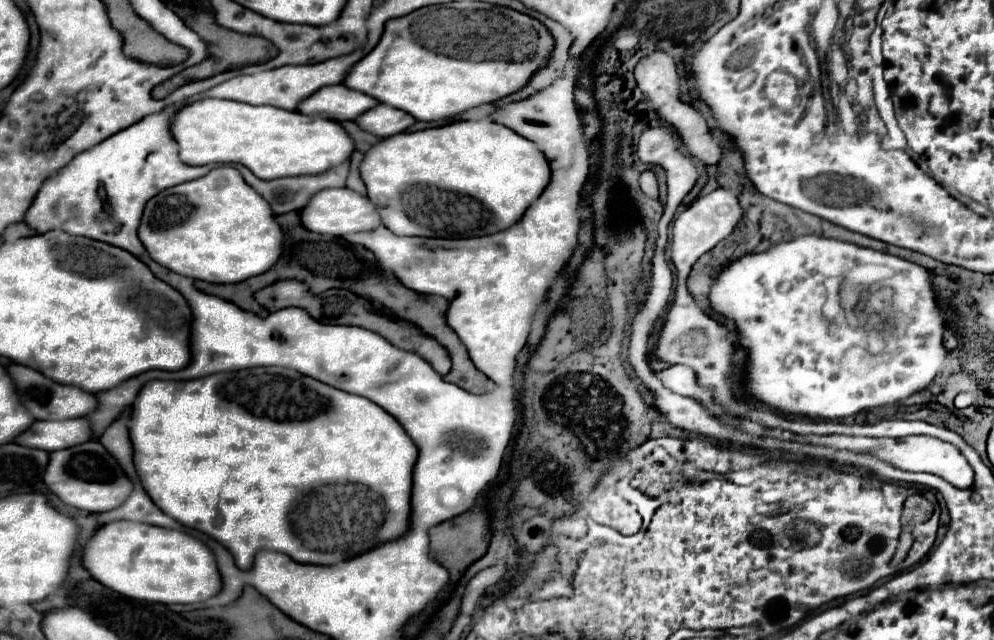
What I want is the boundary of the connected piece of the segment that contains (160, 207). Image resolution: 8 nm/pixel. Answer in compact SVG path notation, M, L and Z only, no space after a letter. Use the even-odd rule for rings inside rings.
M218 166L202 178L152 196L142 214L138 238L160 266L216 284L234 284L258 276L272 268L282 252L282 230L270 206L232 166Z

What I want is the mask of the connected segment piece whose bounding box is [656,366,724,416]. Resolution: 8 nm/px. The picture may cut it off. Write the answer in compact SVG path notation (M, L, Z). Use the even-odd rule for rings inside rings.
M670 366L670 368L662 370L662 372L658 372L656 376L674 394L680 394L680 396L686 396L686 398L694 398L712 416L724 416L724 410L714 402L712 392L704 390L704 388L700 388L696 384L696 376L694 376L694 372L690 368L686 368L686 366Z

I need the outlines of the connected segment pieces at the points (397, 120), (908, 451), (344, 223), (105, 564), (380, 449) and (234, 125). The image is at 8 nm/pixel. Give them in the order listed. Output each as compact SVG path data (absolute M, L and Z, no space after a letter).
M378 104L376 108L366 110L362 116L358 116L354 120L362 130L374 134L374 136L392 136L398 132L404 132L406 128L410 128L414 124L414 118L410 114L406 114L404 110L386 106L386 104Z
M832 436L830 442L824 442L834 448L846 448L846 450L856 450L856 452L876 452L884 448L884 454L872 454L878 460L900 468L908 472L928 472L928 474L938 474L946 482L958 486L958 488L970 488L974 484L974 472L966 458L960 454L960 450L954 444L948 444L944 440L932 438L932 436L906 436L906 438L856 438L856 436Z
M326 188L322 192L316 192L302 208L300 220L310 232L332 234L332 236L344 236L348 232L364 232L382 226L374 204L366 196L360 196L348 188Z
M114 520L100 526L86 542L82 566L106 588L134 600L192 604L216 596L222 588L214 554L206 544L180 530L132 520Z
M260 366L260 368L238 370L238 372L218 372L206 378L198 378L198 380L180 380L180 382L150 380L140 388L132 404L128 430L130 430L132 448L134 448L134 466L152 502L164 514L172 516L180 524L188 528L196 528L208 534L210 538L214 538L216 542L220 542L234 556L236 566L242 570L250 568L250 564L254 562L254 554L260 548L288 554L292 560L302 562L302 564L336 564L340 560L362 554L368 548L374 548L382 542L394 540L400 534L404 534L408 528L412 466L414 466L414 460L418 458L418 448L414 446L414 442L406 436L406 432L402 432L400 424L388 412L384 412L378 404L370 402L368 398L332 388L310 376L300 376L300 372L296 370L280 368L280 366Z
M218 98L196 100L180 108L170 120L170 132L184 164L242 164L262 180L322 174L354 152L352 138L332 120L314 120L312 116L274 106L252 106Z

